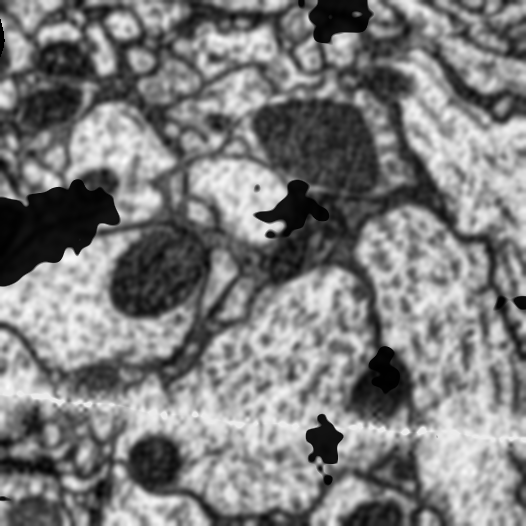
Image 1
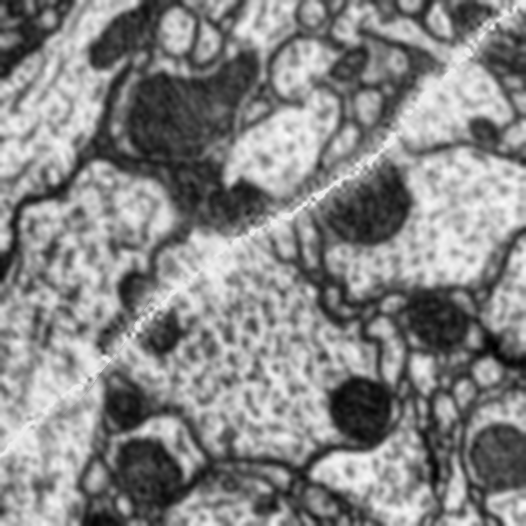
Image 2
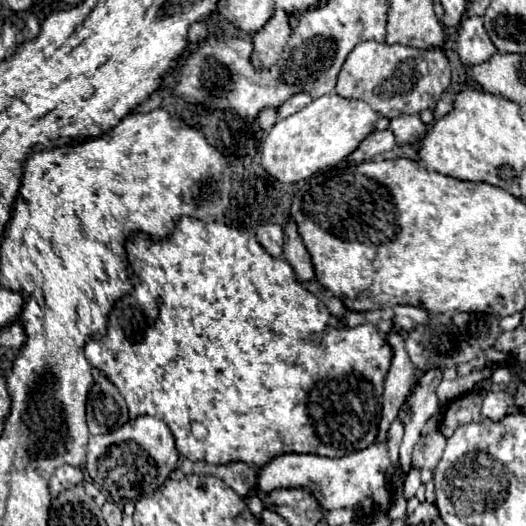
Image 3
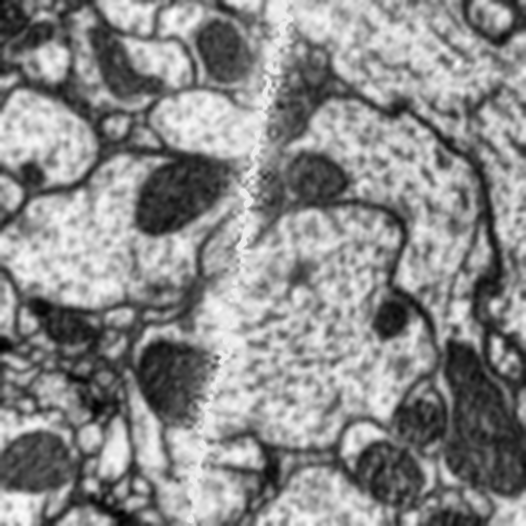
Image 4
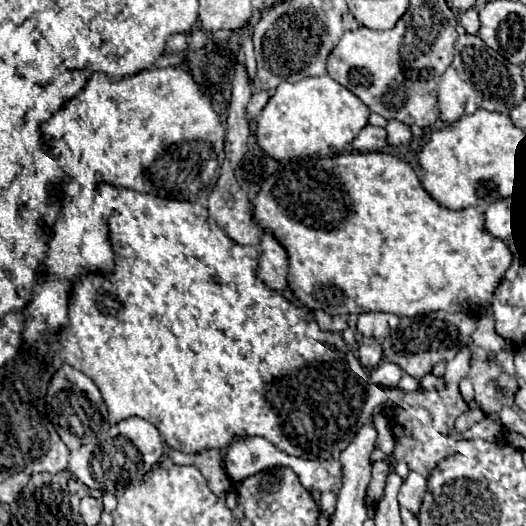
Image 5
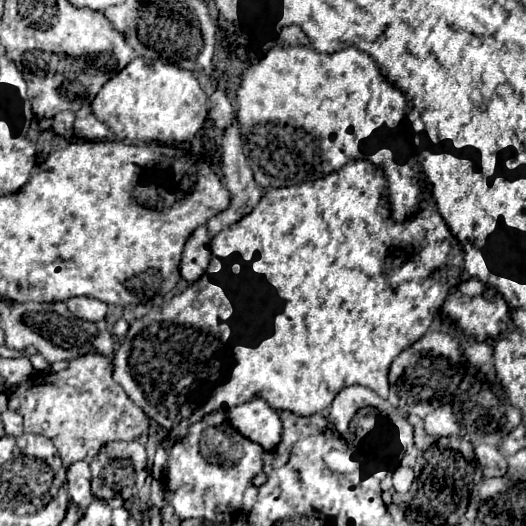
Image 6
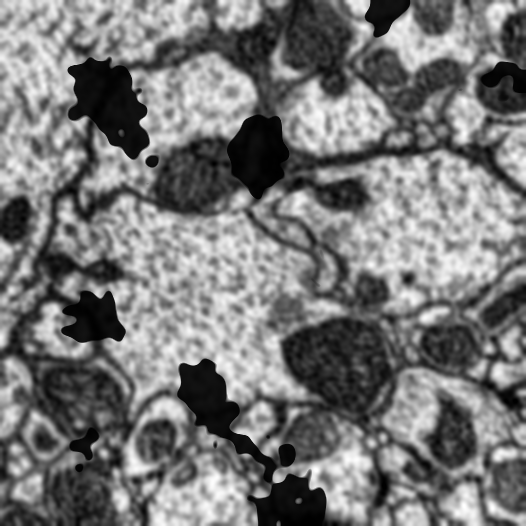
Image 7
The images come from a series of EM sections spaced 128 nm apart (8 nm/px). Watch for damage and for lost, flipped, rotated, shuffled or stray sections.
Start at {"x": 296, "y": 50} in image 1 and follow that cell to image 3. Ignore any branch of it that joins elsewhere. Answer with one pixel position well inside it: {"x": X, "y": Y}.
{"x": 269, "y": 45}

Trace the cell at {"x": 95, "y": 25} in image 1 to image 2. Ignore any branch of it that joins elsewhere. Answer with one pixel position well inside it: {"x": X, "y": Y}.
{"x": 437, "y": 19}

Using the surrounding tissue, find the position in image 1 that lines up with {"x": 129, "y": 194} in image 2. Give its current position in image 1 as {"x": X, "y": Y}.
{"x": 381, "y": 214}

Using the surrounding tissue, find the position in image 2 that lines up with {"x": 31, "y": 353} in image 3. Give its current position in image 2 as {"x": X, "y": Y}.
{"x": 8, "y": 378}

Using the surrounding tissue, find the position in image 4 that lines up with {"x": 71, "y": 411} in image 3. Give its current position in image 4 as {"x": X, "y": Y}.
{"x": 454, "y": 425}

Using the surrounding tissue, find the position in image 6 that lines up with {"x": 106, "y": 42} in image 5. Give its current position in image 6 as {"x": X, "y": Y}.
{"x": 361, "y": 29}

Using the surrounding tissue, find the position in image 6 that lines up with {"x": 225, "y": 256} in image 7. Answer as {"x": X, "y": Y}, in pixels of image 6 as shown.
{"x": 288, "y": 242}

